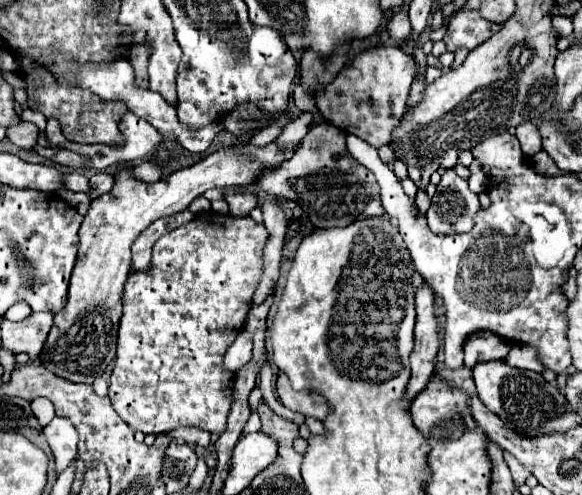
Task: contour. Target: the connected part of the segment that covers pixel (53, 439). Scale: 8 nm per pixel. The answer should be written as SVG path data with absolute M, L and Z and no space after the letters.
M55 416L45 426L43 432L45 432L45 438L55 456L55 470L57 470L57 474L61 474L71 464L71 460L77 456L77 440L79 440L77 430L71 424L71 420Z

